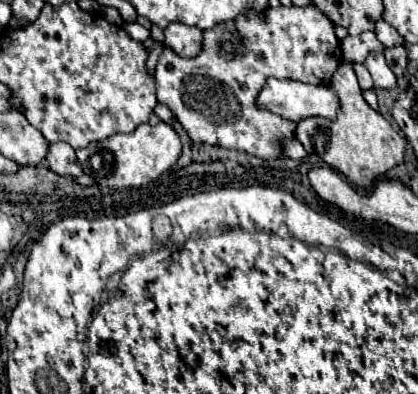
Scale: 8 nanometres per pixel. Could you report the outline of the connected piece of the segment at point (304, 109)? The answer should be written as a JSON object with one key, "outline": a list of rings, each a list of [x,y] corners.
{"outline":[[[269,78],[257,96],[257,108],[275,112],[277,116],[291,122],[299,122],[309,116],[335,120],[339,100],[327,86]]]}

